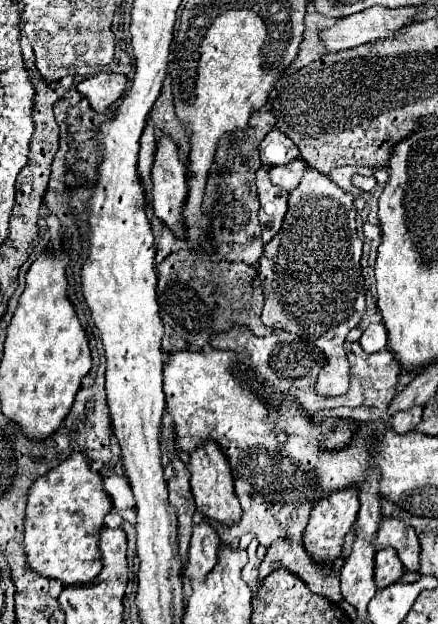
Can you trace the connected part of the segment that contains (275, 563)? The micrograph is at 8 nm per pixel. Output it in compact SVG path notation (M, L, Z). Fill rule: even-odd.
M286 540L274 542L268 548L268 552L260 564L260 580L264 580L270 572L274 572L278 568L286 568L292 574L298 574L298 578L302 578L302 582L306 582L310 592L320 594L332 602L342 600L340 586L338 586L338 582L340 582L338 572L332 568L318 566L308 556L308 552L302 544L294 544L294 542L286 542Z

